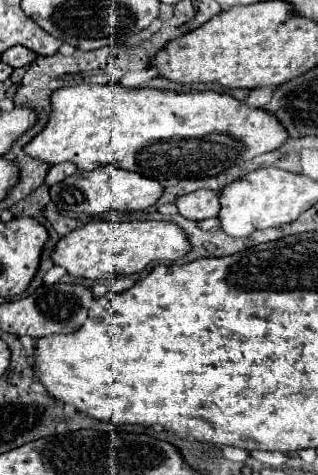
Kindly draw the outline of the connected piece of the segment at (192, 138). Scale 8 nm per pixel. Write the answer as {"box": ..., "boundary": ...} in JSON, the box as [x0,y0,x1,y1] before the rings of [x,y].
{"box":[25,85,287,181],"boundary":[[[75,85],[57,89],[51,95],[51,119],[27,147],[25,151],[45,163],[57,165],[63,161],[75,163],[81,171],[91,171],[95,167],[113,163],[125,171],[151,177],[155,181],[167,179],[201,179],[207,175],[219,175],[227,167],[251,161],[257,155],[279,149],[287,139],[287,129],[269,115],[269,111],[253,109],[243,101],[217,91],[191,91],[177,93],[171,89],[129,89],[121,85]]]}

